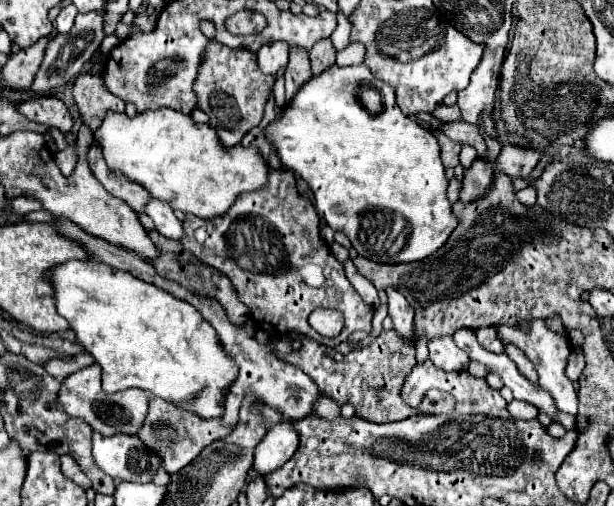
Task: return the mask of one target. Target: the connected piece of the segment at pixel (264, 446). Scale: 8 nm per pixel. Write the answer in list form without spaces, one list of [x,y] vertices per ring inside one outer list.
[[[290,421],[270,425],[266,437],[256,447],[254,469],[260,475],[268,475],[274,469],[280,469],[286,461],[292,459],[298,445],[300,437],[298,431],[290,425]]]

